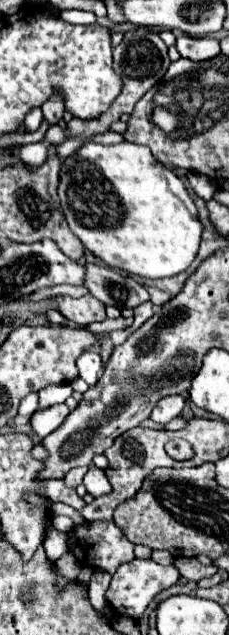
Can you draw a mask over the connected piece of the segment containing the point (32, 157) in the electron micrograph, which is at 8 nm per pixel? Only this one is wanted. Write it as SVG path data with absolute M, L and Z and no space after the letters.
M136 28L136 30L130 30L124 34L124 40L114 46L114 72L122 78L122 92L118 94L118 98L110 104L110 108L100 114L98 118L88 118L88 120L80 120L80 118L72 118L66 128L60 128L60 126L50 126L50 130L46 132L44 140L38 142L38 144L26 144L22 146L22 160L28 162L30 166L40 166L44 164L46 160L46 146L56 142L56 144L62 144L66 142L68 138L92 138L96 134L104 134L110 130L110 126L114 122L120 120L122 114L130 114L134 110L134 104L150 90L154 88L162 76L166 74L170 66L170 58L168 58L168 48L166 44L160 40L158 32L150 30L150 28Z

